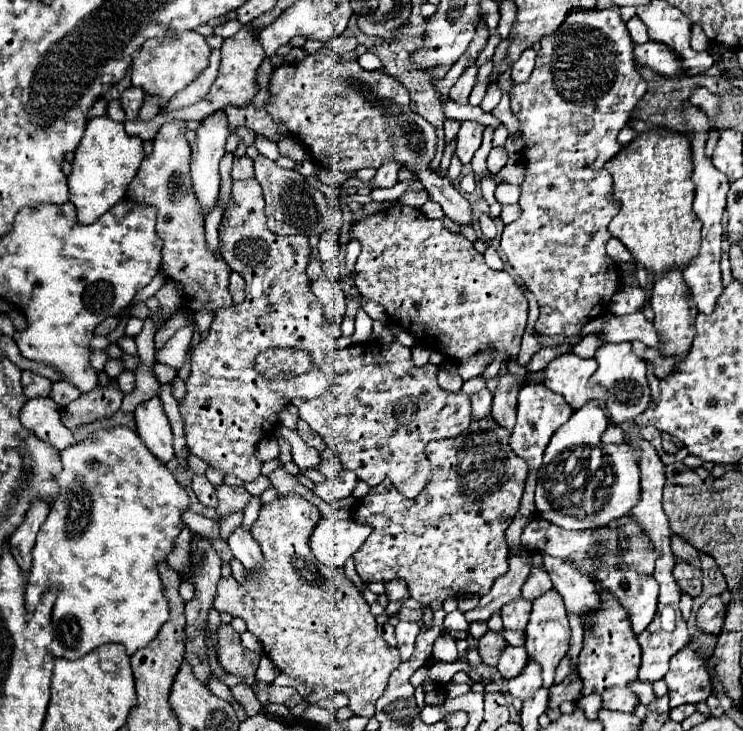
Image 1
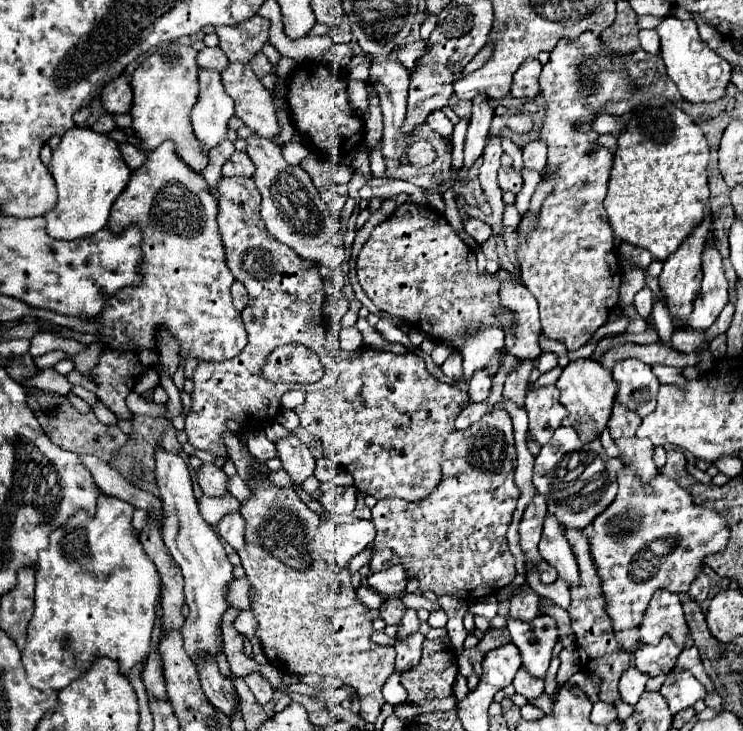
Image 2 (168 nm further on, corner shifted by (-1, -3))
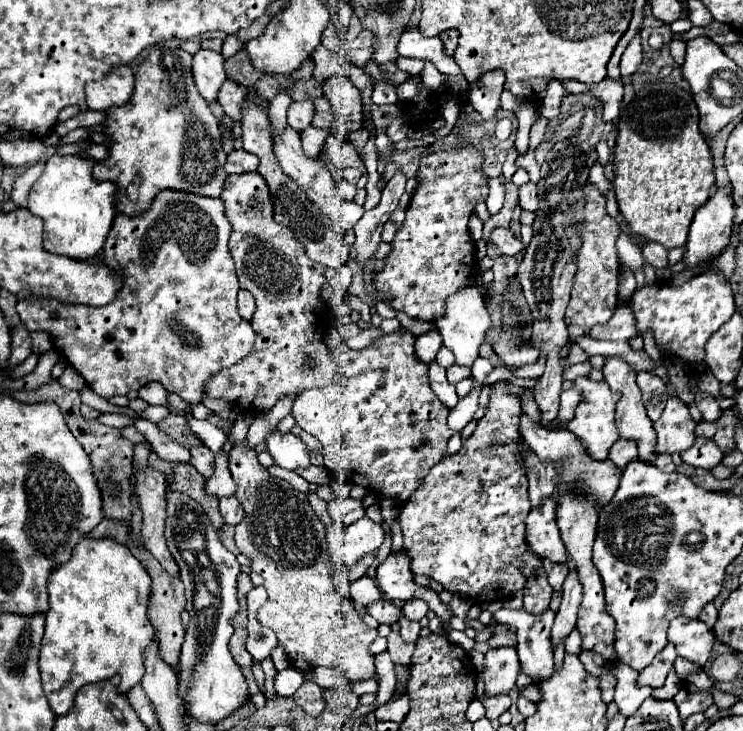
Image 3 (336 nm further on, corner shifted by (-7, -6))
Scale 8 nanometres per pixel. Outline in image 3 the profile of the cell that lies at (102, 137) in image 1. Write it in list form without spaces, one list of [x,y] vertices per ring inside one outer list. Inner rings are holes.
[[[51,155],[47,159],[45,171],[43,175],[33,183],[31,191],[29,191],[29,199],[27,199],[27,209],[43,219],[43,247],[51,253],[57,255],[65,255],[77,261],[87,261],[93,255],[97,255],[103,249],[103,243],[109,235],[109,229],[113,225],[113,219],[117,215],[115,211],[115,185],[111,185],[109,181],[99,183],[93,179],[91,169],[93,169],[95,161],[91,159],[81,159],[77,155]]]

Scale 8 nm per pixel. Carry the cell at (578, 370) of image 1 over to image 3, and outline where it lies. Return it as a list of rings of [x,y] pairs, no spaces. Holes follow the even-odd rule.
[[[587,377],[575,379],[575,387],[583,391],[583,401],[577,405],[575,417],[569,421],[567,429],[581,439],[581,443],[591,459],[603,461],[603,459],[607,459],[611,445],[619,439],[619,431],[615,425],[615,403],[619,401],[619,393],[613,393],[605,381],[595,383]]]

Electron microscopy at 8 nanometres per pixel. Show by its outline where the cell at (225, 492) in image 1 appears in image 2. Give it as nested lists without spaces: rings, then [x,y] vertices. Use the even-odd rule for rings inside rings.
[[[203,464],[203,468],[197,472],[197,482],[207,496],[225,496],[227,490],[227,476],[223,470],[219,470],[215,464]]]

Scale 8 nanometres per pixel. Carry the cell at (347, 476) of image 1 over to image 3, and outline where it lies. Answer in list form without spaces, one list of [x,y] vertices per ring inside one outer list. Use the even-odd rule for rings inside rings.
[[[351,497],[335,499],[333,503],[329,503],[329,511],[331,511],[331,517],[343,525],[351,525],[357,519],[365,517],[363,503],[357,499],[351,499]]]

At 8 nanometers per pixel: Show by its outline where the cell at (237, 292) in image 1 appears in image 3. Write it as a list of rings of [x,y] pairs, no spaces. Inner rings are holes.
[[[241,289],[241,291],[239,291],[239,315],[241,315],[245,321],[251,321],[253,313],[255,313],[255,299],[253,299],[251,293],[247,293],[247,291]]]

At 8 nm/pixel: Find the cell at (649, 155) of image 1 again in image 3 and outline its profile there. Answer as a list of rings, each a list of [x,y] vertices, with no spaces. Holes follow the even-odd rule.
[[[665,81],[645,83],[635,99],[621,109],[617,121],[613,189],[619,203],[619,213],[625,217],[629,229],[635,235],[661,243],[667,249],[687,243],[687,233],[695,211],[711,197],[715,189],[711,149],[699,131],[699,111],[693,95],[687,89]]]

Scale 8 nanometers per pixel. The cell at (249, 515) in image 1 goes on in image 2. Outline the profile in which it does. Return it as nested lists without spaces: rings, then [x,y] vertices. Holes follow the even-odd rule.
[[[239,476],[229,478],[229,494],[235,496],[239,502],[245,502],[245,500],[249,500],[253,496],[251,488],[247,486],[247,482],[243,482]]]

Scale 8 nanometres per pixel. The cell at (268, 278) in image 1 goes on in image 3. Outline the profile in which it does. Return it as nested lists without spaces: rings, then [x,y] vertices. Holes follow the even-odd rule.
[[[257,171],[229,175],[221,199],[225,203],[225,215],[233,227],[229,237],[229,251],[237,265],[237,279],[241,283],[241,289],[249,291],[257,301],[257,311],[251,319],[251,327],[253,331],[257,331],[257,341],[251,349],[251,355],[247,355],[233,367],[223,369],[207,383],[207,395],[229,399],[239,409],[257,413],[263,409],[271,409],[283,395],[301,393],[311,387],[323,387],[331,383],[333,377],[337,375],[337,365],[331,359],[327,345],[323,343],[323,335],[327,329],[323,315],[325,303],[321,303],[321,287],[325,285],[325,275],[323,275],[325,267],[307,257],[303,243],[295,239],[295,233],[289,227],[275,223],[269,187]]]

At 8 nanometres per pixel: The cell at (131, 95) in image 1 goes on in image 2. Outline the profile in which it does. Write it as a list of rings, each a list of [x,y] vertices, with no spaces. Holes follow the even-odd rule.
[[[119,76],[117,80],[111,80],[111,84],[107,84],[101,92],[101,102],[107,112],[129,114],[133,106],[133,92],[129,82],[123,76]]]

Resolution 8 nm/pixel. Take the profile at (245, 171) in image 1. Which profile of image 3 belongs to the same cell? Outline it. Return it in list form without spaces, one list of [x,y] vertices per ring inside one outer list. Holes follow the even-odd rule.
[[[235,149],[233,153],[227,155],[227,163],[225,163],[225,171],[231,173],[249,173],[249,171],[257,171],[257,163],[259,159],[243,149]]]

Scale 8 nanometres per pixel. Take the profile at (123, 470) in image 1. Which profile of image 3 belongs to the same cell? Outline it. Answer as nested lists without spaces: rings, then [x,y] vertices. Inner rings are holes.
[[[81,537],[79,545],[73,551],[73,557],[55,569],[49,577],[49,611],[45,619],[45,635],[41,641],[39,669],[43,679],[43,691],[49,699],[49,705],[55,715],[65,715],[75,699],[75,693],[89,683],[111,679],[113,675],[121,677],[119,693],[127,693],[135,687],[143,675],[143,649],[153,637],[153,625],[147,617],[147,603],[151,593],[151,577],[141,567],[139,559],[131,555],[125,545],[119,545],[111,539],[91,539]]]

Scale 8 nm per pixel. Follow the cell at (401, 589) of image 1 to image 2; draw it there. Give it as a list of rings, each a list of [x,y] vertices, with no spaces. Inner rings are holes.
[[[391,566],[391,568],[381,570],[381,572],[369,572],[367,584],[375,592],[385,594],[385,596],[389,596],[389,594],[401,594],[401,592],[405,592],[407,574],[405,574],[405,568]]]

